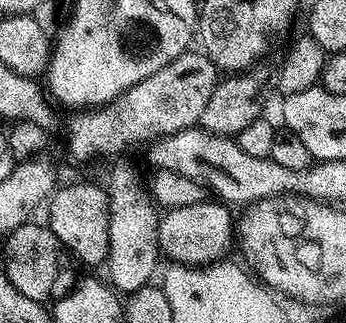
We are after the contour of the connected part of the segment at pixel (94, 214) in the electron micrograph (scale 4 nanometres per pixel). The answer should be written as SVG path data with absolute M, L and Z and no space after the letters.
M73 182L70 186L58 185L47 202L49 219L47 225L62 246L69 251L70 255L78 263L85 266L97 266L109 257L109 196L104 189L101 190L93 182Z

